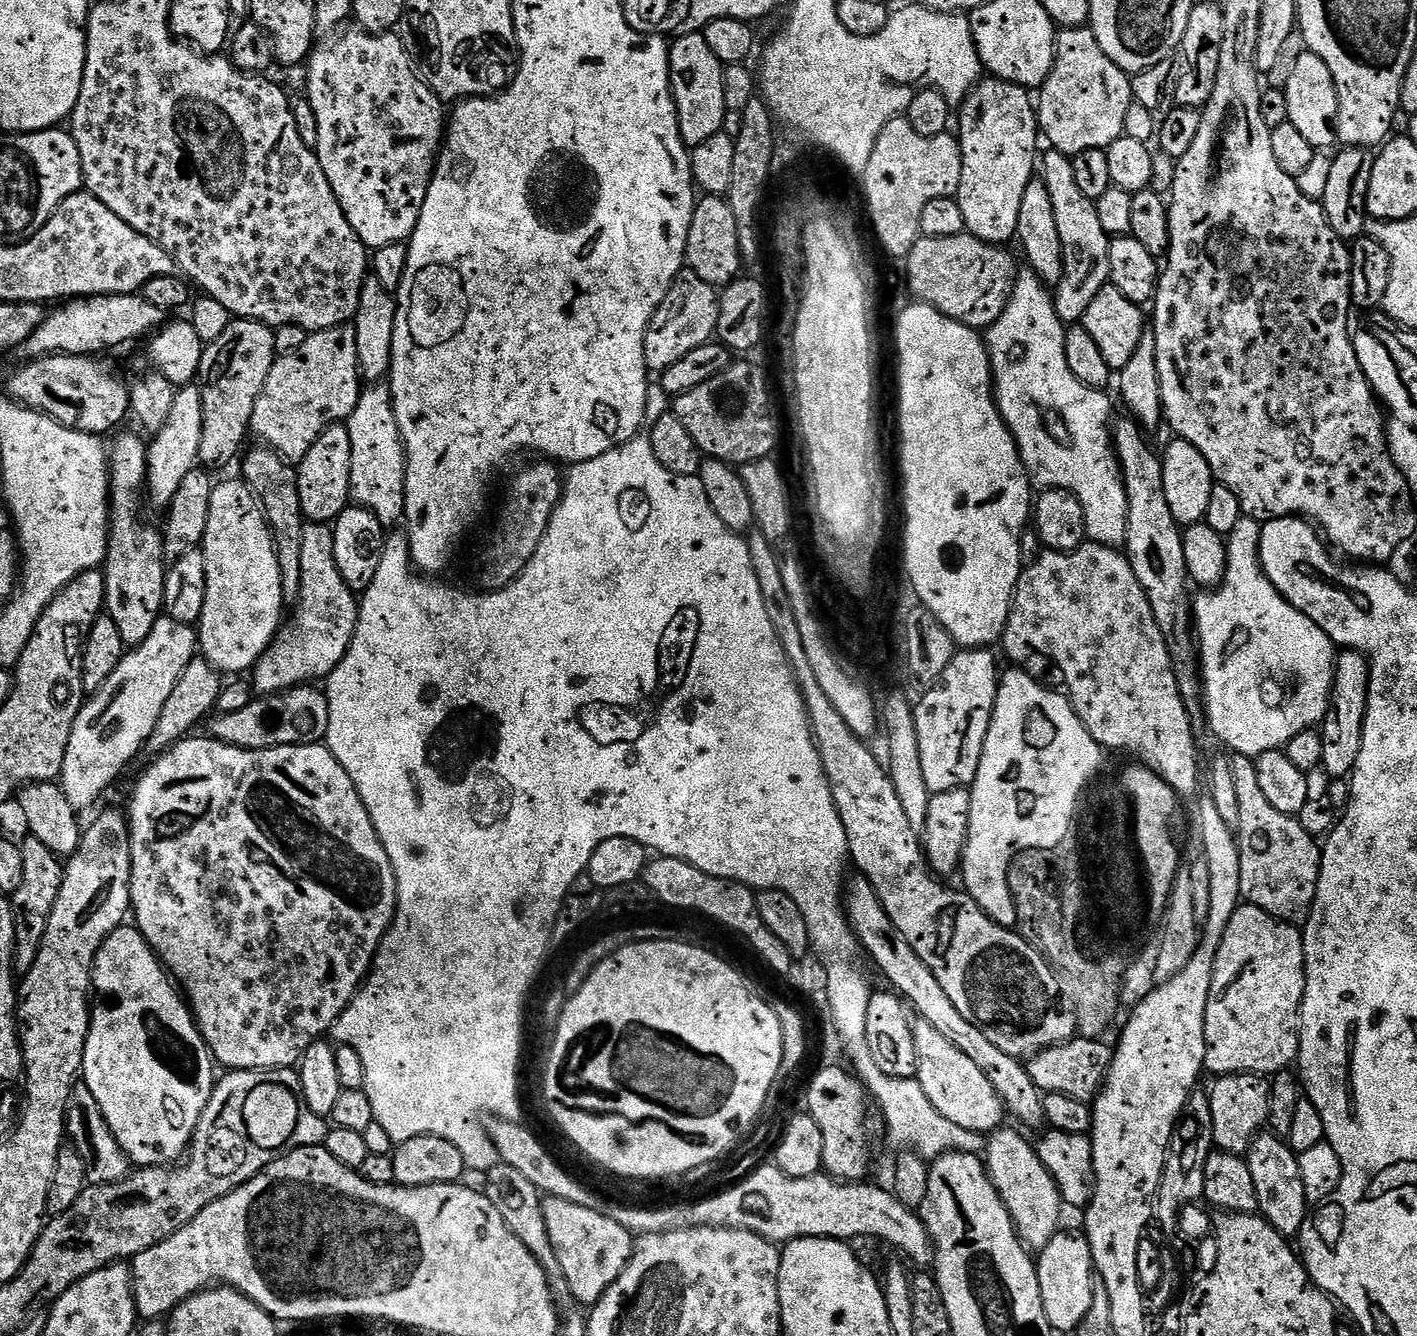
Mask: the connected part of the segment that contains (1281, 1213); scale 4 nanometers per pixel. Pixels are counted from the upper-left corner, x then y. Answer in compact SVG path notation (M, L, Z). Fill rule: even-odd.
M1271 1130L1261 1131L1252 1139L1246 1159L1250 1166L1250 1178L1254 1178L1254 1190L1258 1194L1258 1212L1283 1236L1299 1237L1302 1222L1308 1217L1310 1205L1306 1198L1306 1186L1302 1186L1300 1158L1293 1152L1287 1139Z

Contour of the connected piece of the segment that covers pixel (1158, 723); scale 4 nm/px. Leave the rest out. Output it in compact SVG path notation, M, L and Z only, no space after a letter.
M1091 542L1081 544L1073 552L1041 551L1040 557L1021 571L1016 583L1008 624L1004 627L1003 648L1013 665L1028 670L1043 666L1044 660L1040 656L1056 663L1072 709L1101 748L1121 748L1141 756L1144 759L1141 761L1181 797L1192 796L1199 788L1201 790L1200 756L1192 737L1192 720L1178 690L1172 652L1154 618L1148 593L1138 582L1123 551Z

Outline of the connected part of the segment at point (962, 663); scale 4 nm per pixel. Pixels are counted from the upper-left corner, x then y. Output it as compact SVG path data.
M964 648L942 670L935 684L915 705L918 730L918 754L922 754L922 775L932 792L968 788L978 774L982 746L990 730L992 711L1001 673L996 672L995 651L988 648Z

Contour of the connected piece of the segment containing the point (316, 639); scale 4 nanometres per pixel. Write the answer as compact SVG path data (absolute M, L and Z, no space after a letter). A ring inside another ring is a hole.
M305 523L302 530L302 582L300 596L294 605L296 613L292 621L285 623L276 633L272 644L262 654L250 672L250 683L257 693L273 696L276 692L287 692L290 688L299 688L309 682L320 682L336 669L338 662L346 654L350 642L356 633L356 623L360 617L357 593L346 586L342 574L338 574L338 562L334 562L334 534L326 524Z

